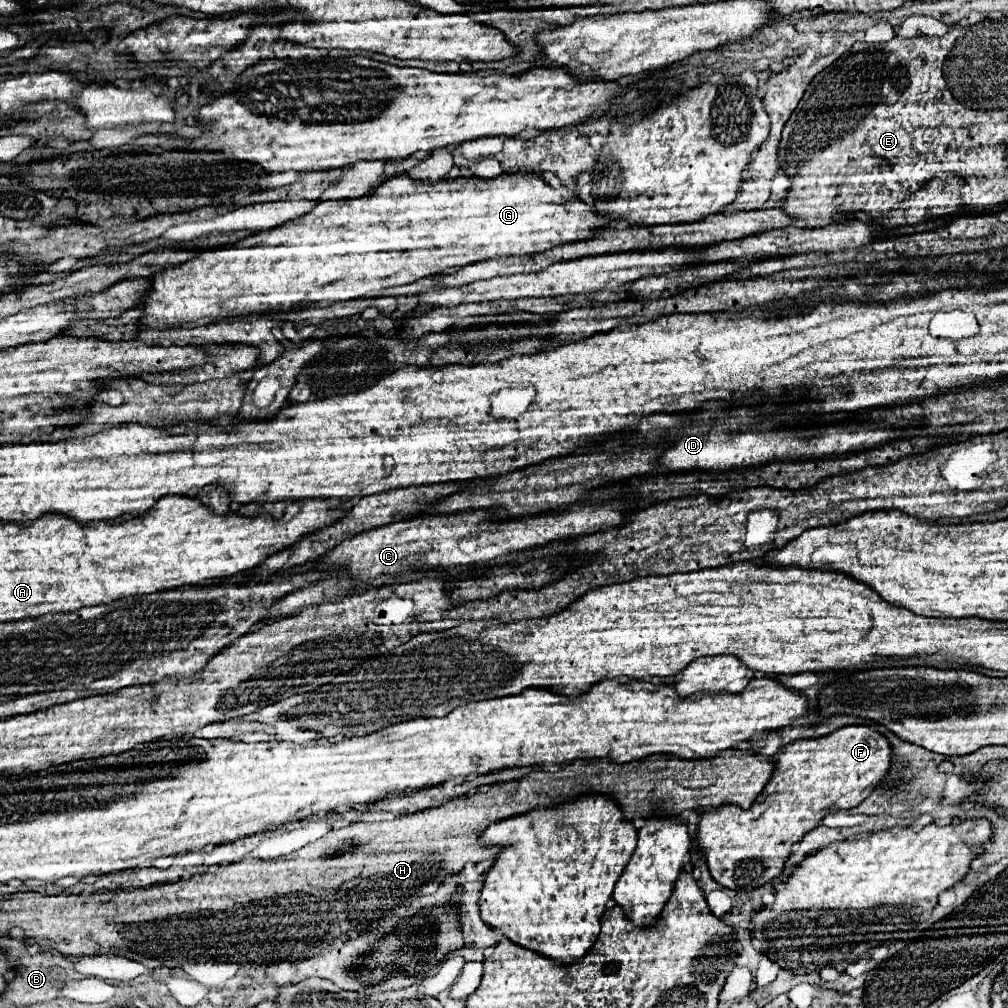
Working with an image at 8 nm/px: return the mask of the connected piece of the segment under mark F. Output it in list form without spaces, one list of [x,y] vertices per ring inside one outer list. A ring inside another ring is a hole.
[[[844,726],[824,738],[782,746],[772,756],[772,780],[750,810],[724,804],[702,812],[698,850],[704,854],[712,878],[730,890],[754,890],[770,882],[782,872],[792,844],[818,826],[826,814],[854,808],[870,796],[888,774],[890,760],[890,744],[868,726]]]

